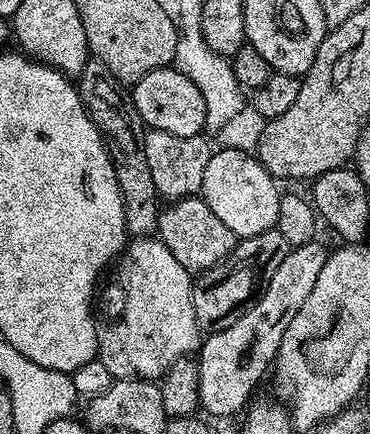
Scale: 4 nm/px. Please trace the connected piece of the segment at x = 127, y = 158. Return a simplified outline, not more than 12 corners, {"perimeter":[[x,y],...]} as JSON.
{"perimeter":[[106,63],[76,90],[108,148],[133,238],[157,232],[162,198],[146,126]]}

